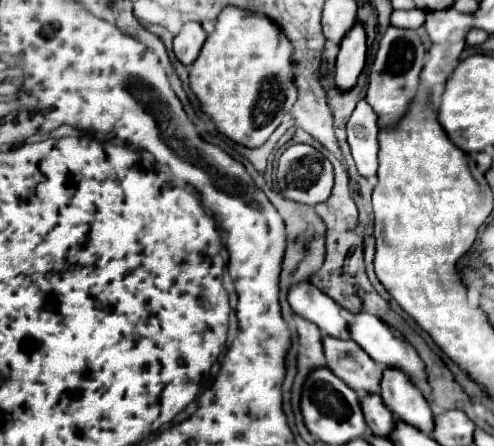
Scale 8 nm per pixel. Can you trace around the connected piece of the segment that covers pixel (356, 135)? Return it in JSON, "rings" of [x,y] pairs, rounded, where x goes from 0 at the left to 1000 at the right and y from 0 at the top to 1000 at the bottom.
{"rings":[[[731,224],[702,278],[702,318],[711,327],[715,359],[735,399],[755,404],[763,395],[763,260],[747,247],[747,233]]]}

